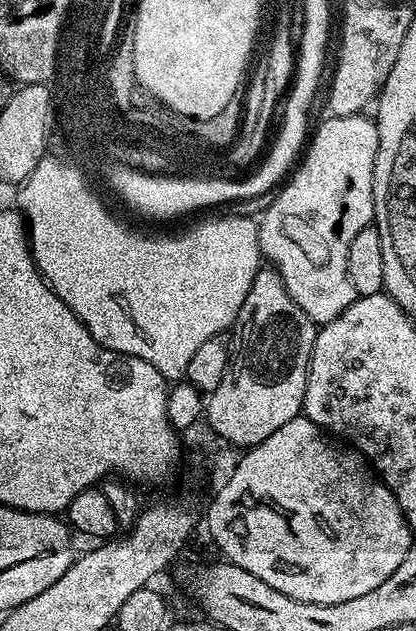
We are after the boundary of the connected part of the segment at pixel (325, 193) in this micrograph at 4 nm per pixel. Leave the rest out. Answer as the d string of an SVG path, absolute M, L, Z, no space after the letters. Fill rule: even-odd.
M367 114L328 115L326 119L316 132L314 129L301 163L274 193L272 205L258 221L262 259L278 270L285 290L289 290L289 298L293 298L293 302L297 302L297 306L301 306L301 310L305 310L305 314L317 326L333 322L333 318L337 318L357 299L353 282L349 282L347 273L349 242L357 238L362 228L372 227L375 219L373 166L379 149L379 125L372 117L370 120Z

